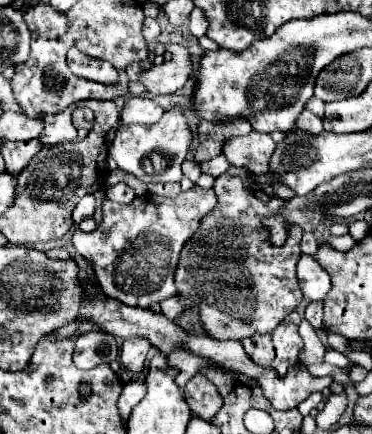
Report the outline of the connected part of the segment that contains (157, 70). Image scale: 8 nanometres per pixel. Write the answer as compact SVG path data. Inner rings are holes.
M170 43L165 45L165 51L173 54L170 61L164 61L162 65L152 67L140 75L140 83L144 83L150 93L176 93L192 77L192 57L186 47Z

